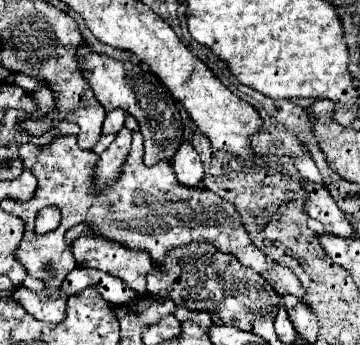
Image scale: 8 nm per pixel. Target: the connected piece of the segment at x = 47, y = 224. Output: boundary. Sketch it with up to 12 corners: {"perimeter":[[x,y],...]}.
{"perimeter":[[55,206],[41,210],[41,232],[51,232],[59,226],[61,212]]}

